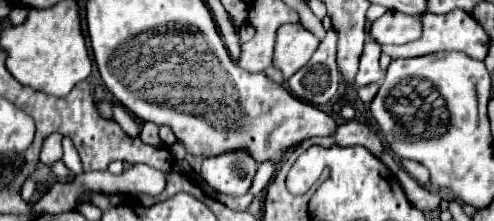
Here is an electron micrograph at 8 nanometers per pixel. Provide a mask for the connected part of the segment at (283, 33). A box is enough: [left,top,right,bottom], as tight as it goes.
[272,24,318,80]

